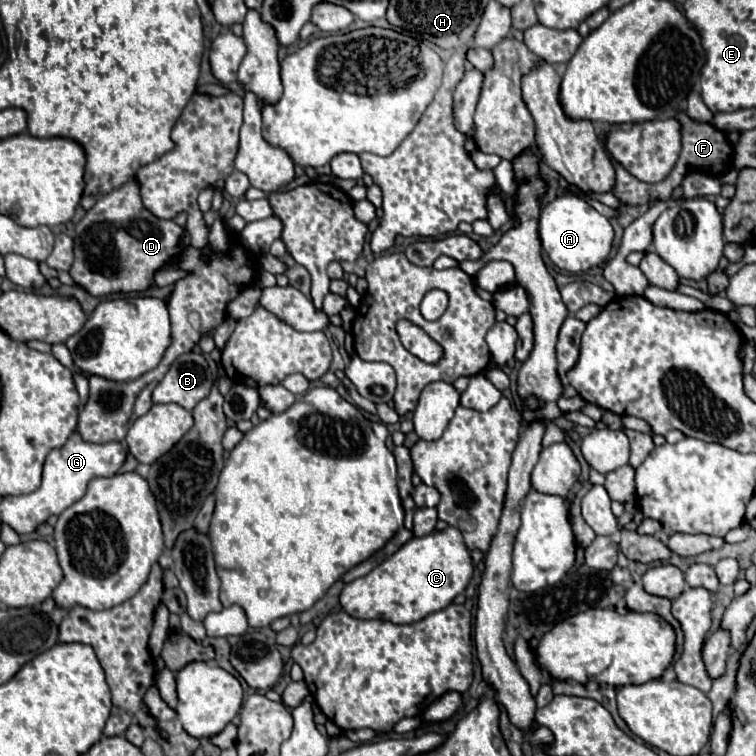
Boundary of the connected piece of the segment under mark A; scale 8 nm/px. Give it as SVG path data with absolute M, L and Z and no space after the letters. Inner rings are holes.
M558 195L554 201L542 207L538 219L538 235L544 253L556 267L568 273L582 273L606 261L612 249L614 229L610 221L584 199L576 195Z

